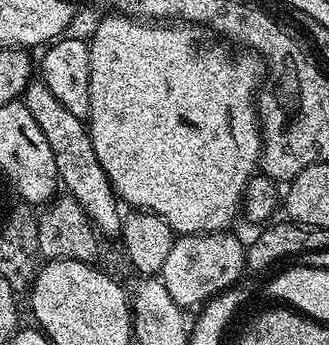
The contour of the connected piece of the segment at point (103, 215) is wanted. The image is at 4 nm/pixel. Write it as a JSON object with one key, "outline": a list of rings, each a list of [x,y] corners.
{"outline":[[[31,79],[22,101],[44,132],[48,146],[52,149],[53,160],[56,162],[57,174],[63,189],[76,200],[85,210],[91,225],[103,236],[117,237],[122,231],[124,216],[120,200],[107,178],[107,174],[100,167],[92,148],[91,136],[87,123],[65,108],[56,96],[39,79]]]}

